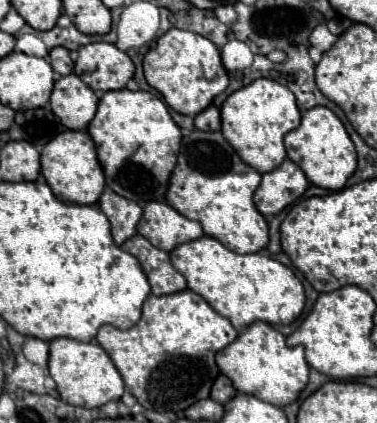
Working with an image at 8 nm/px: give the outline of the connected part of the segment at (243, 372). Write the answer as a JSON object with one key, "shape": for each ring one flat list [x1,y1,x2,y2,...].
{"shape":[[253,322,247,326,235,342,217,354,217,366,225,374,237,392,253,394,263,402,275,406,287,406,299,398,309,382,309,364,301,346,287,346,285,336,267,322]]}

